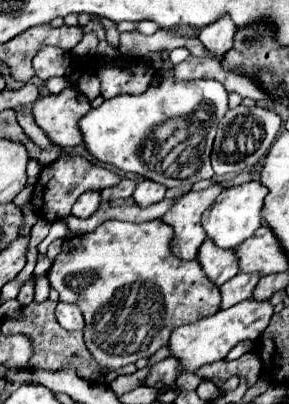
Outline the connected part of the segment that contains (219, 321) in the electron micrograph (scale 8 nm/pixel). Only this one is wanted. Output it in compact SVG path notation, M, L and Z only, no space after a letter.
M243 300L227 310L219 310L213 316L201 318L195 324L189 326L181 326L171 334L171 354L177 356L181 360L181 368L185 372L195 372L199 366L207 364L207 362L215 362L215 360L223 360L227 356L227 352L237 346L243 340L257 340L261 336L261 332L267 328L269 320L273 316L273 306L269 300Z

